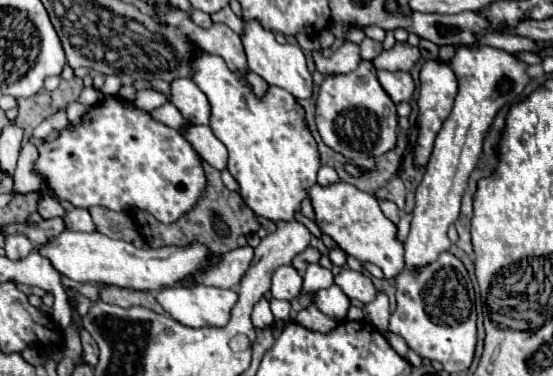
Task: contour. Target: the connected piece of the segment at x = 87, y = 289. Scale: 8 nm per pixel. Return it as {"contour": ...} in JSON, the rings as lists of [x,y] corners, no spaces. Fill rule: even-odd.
{"contour":[[[61,277],[61,283],[63,283],[65,287],[71,287],[71,289],[75,289],[75,291],[79,291],[81,295],[85,295],[85,297],[89,297],[89,299],[97,299],[97,297],[99,297],[97,287],[91,285],[91,283],[75,283],[75,281],[69,281],[69,277]]]}

